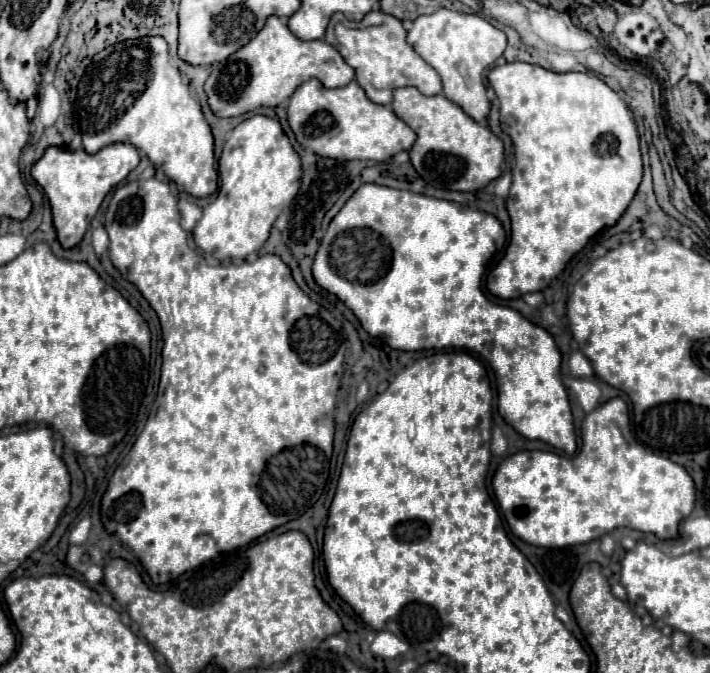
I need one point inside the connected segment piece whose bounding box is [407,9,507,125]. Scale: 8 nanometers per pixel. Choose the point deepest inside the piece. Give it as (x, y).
(459, 46)

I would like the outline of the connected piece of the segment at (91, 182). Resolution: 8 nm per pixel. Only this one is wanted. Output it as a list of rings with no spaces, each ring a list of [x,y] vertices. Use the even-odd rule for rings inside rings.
[[[113,143],[89,155],[85,151],[69,151],[63,147],[49,147],[45,155],[33,165],[31,175],[43,187],[51,213],[53,213],[53,227],[57,231],[57,239],[63,249],[75,247],[87,227],[89,221],[95,217],[103,197],[123,181],[135,167],[139,165],[139,151],[129,143]]]

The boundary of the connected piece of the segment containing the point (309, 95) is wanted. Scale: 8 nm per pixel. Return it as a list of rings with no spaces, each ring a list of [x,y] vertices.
[[[317,79],[305,81],[289,99],[287,121],[301,147],[339,161],[387,161],[399,151],[407,151],[415,141],[411,127],[389,105],[369,101],[355,81],[339,89],[325,89]]]

